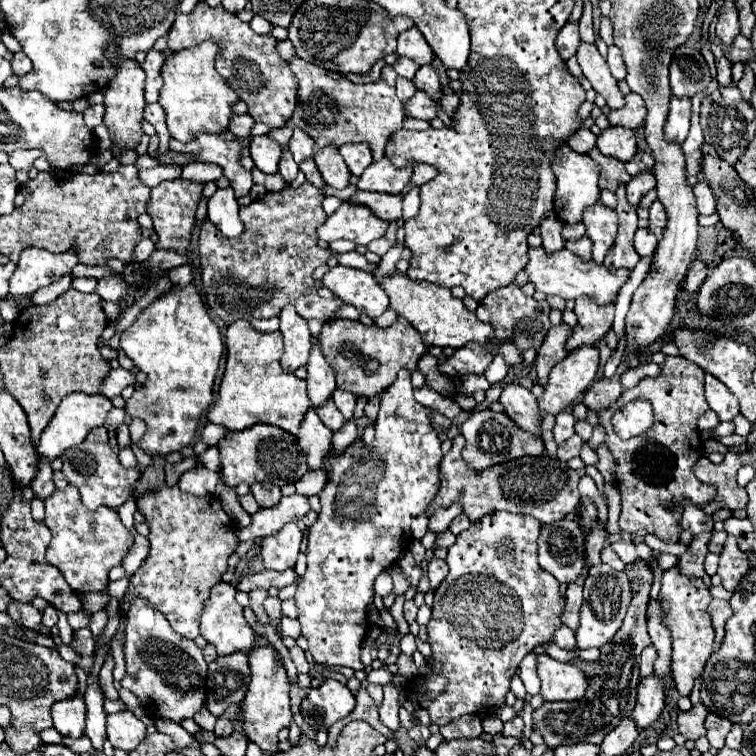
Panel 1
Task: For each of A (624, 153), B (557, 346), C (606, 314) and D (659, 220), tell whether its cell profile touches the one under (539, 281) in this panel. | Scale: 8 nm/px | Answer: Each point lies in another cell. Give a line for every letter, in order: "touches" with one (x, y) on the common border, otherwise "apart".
A: apart
B: apart
C: touches (595, 299)
D: apart

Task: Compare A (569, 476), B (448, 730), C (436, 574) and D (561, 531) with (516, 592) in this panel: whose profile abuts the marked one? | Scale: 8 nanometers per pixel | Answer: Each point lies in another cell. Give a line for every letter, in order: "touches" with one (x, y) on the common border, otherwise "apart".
A: touches (510, 512)
B: touches (458, 718)
C: touches (447, 573)
D: touches (538, 560)

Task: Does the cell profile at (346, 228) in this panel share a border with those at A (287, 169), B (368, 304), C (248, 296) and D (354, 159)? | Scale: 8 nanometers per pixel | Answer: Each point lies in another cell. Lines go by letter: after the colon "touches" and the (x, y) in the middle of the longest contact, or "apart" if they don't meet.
A: apart
B: apart
C: touches (318, 226)
D: apart

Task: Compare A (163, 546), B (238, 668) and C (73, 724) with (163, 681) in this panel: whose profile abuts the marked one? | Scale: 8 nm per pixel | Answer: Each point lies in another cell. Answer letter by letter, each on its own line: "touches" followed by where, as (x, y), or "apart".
A: touches (160, 613)
B: touches (204, 685)
C: apart

